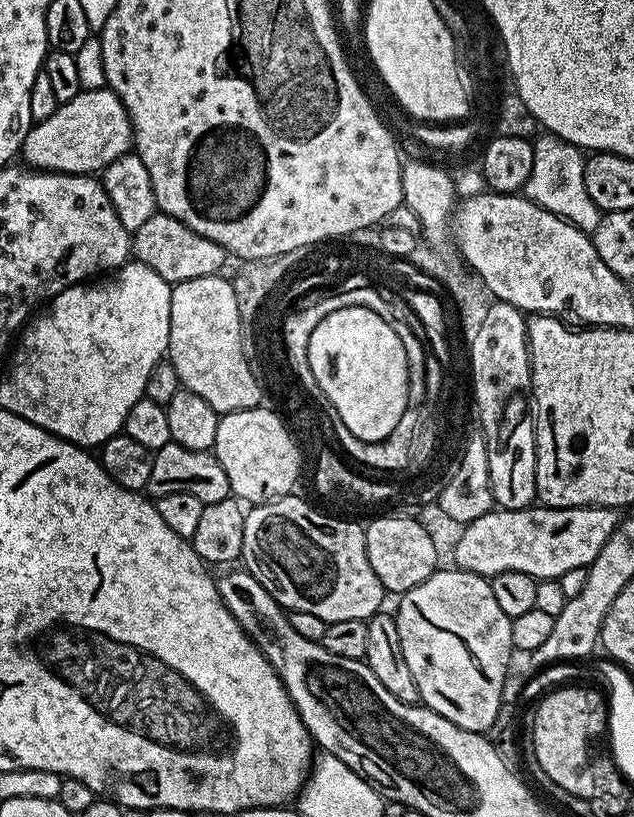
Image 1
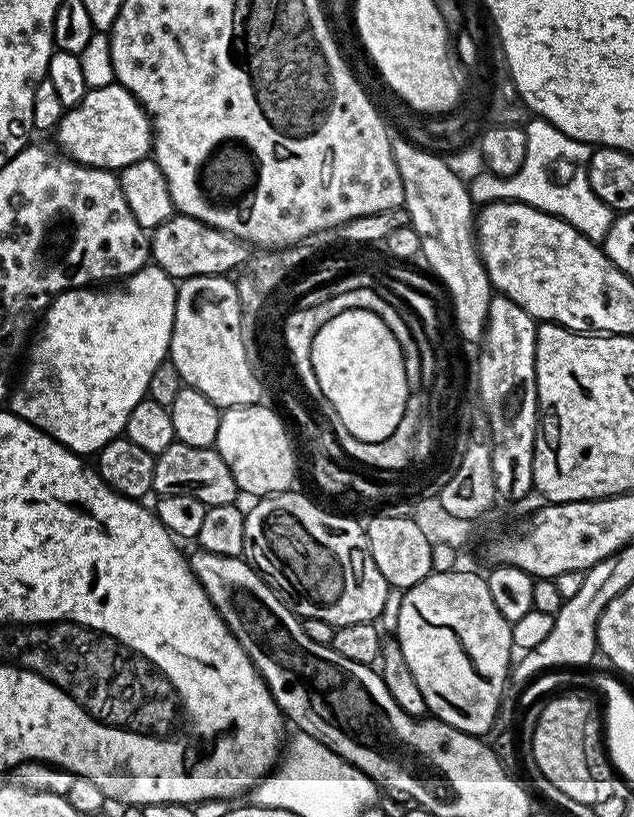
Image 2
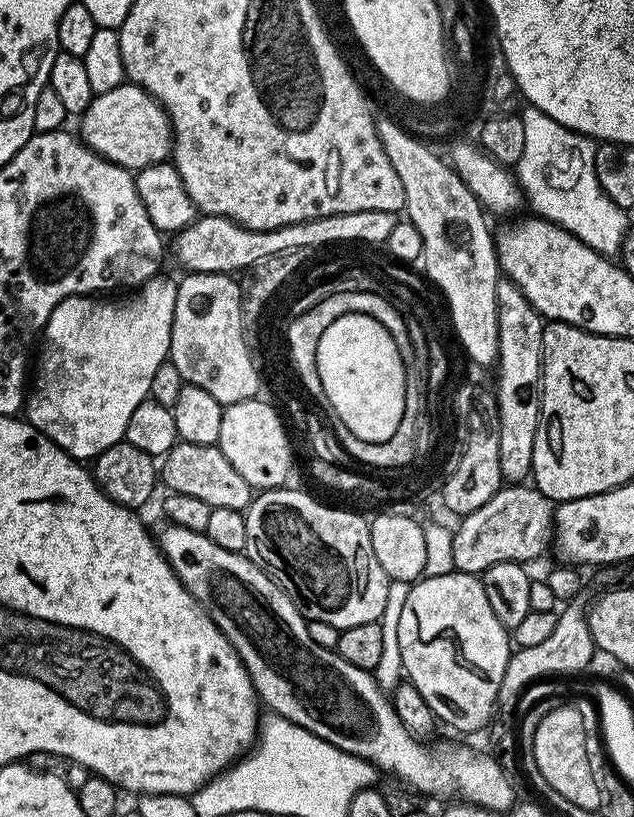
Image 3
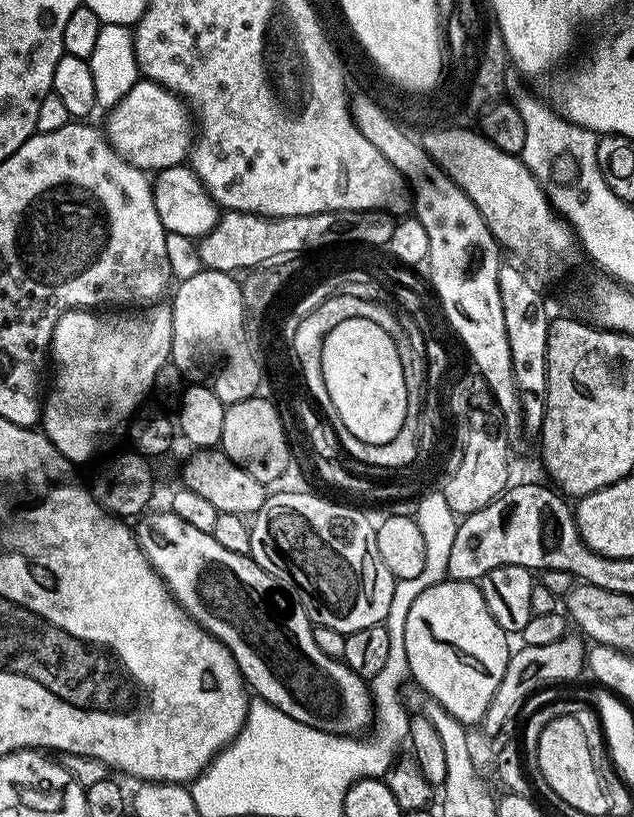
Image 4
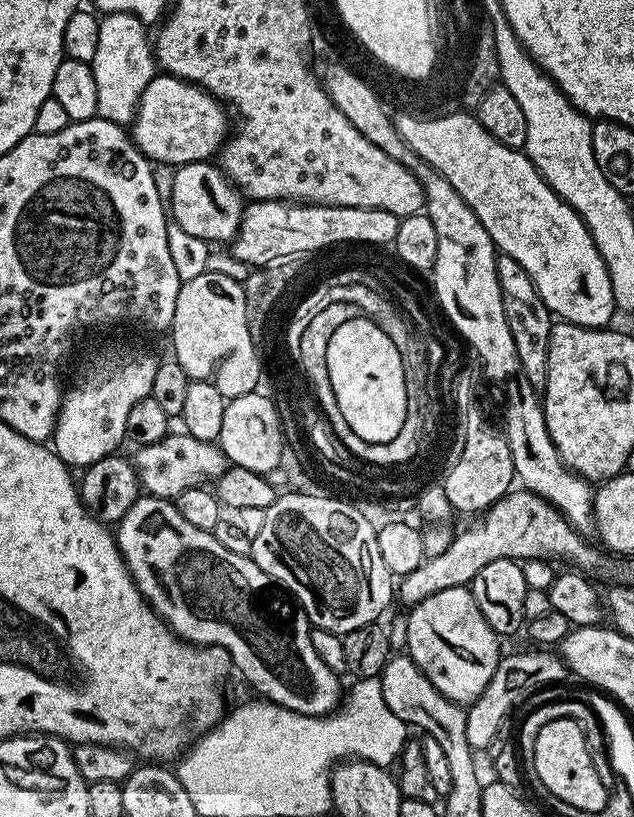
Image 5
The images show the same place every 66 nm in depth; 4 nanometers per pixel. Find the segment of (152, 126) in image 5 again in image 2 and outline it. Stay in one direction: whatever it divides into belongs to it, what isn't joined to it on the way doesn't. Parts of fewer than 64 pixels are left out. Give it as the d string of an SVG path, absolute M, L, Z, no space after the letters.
M113 82L110 86L89 88L88 93L78 102L78 106L67 109L60 125L54 129L55 147L87 168L106 168L119 170L139 160L149 159L152 150L152 121L144 113L144 107L120 84Z

